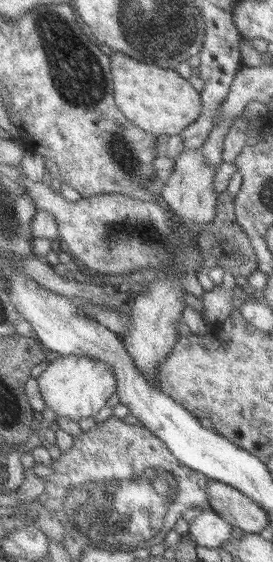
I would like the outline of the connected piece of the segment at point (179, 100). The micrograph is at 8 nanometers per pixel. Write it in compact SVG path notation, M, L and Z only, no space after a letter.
M112 52L109 72L113 83L114 105L138 129L154 137L176 135L199 116L199 92L175 70L162 69L154 64L136 61L124 53Z

